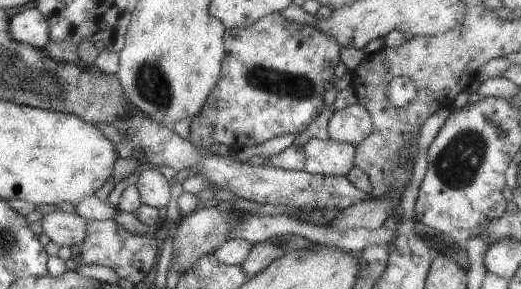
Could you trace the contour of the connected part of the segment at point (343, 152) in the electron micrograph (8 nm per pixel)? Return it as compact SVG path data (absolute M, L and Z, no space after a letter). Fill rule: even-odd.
M310 139L305 148L305 169L310 174L345 176L355 165L356 146L335 140Z

